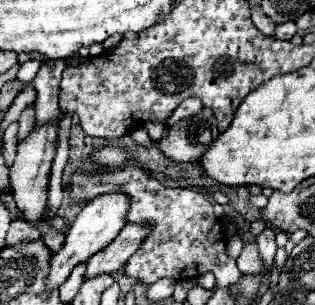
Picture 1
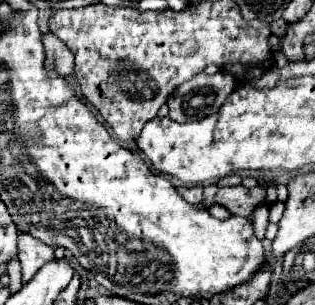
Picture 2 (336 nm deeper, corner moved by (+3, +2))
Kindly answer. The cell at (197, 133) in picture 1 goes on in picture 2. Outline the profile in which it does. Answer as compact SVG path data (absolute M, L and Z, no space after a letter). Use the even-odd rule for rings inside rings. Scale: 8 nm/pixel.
M199 72L173 90L167 100L169 118L175 122L195 122L221 108L225 98L237 88L231 74Z

